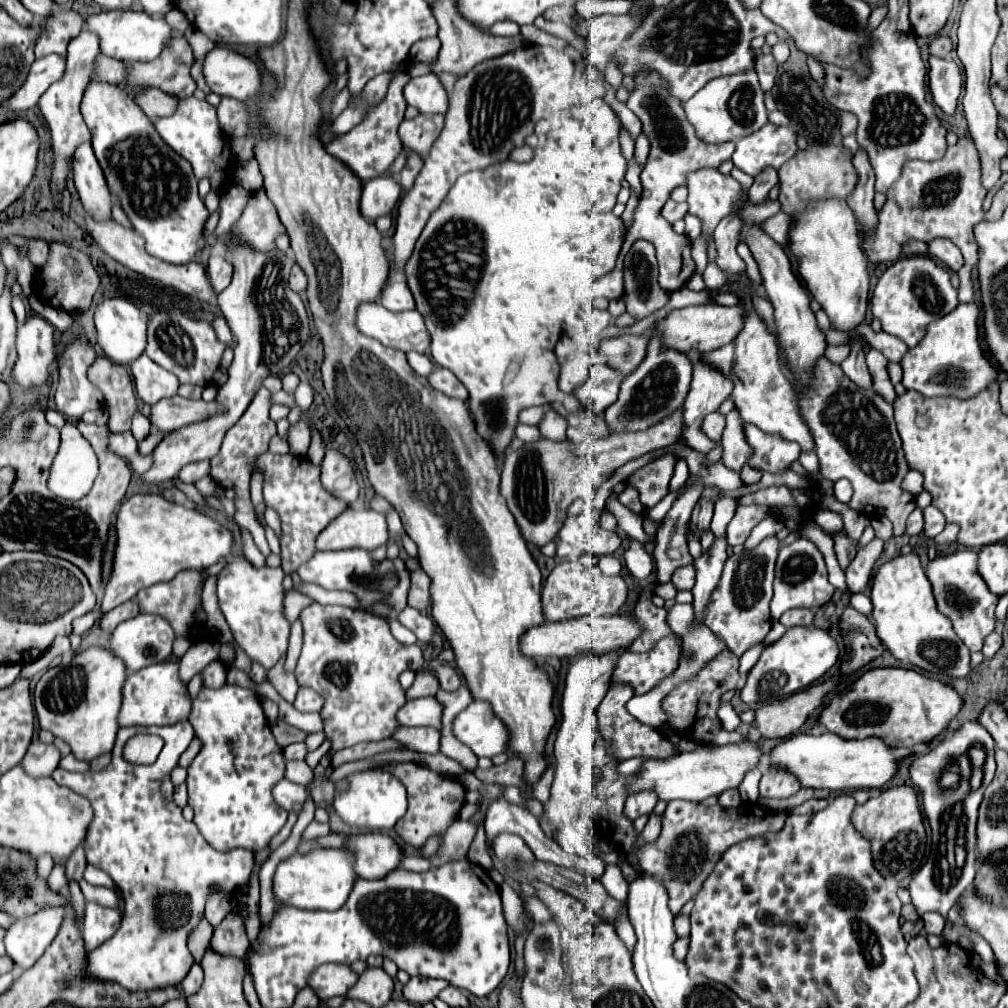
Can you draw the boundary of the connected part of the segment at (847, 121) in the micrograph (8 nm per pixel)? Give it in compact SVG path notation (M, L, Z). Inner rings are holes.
M841 111L841 135L849 135L849 133L855 133L857 129L857 119L855 115L847 113L847 111Z

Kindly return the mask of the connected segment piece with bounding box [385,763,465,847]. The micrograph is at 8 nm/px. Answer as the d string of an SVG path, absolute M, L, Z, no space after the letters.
M397 763L397 765L389 765L385 769L389 769L405 785L405 789L409 793L409 809L403 815L403 819L399 819L395 825L397 835L405 843L409 843L413 847L423 847L431 835L443 833L459 817L459 809L465 801L465 787L457 777L437 775L415 763Z

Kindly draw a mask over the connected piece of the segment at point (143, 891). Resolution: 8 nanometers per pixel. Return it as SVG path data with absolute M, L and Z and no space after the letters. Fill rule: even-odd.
M181 721L167 727L121 727L113 747L113 759L103 771L89 769L85 773L67 773L63 769L55 769L51 775L57 785L69 787L71 791L89 799L93 807L93 821L85 837L87 863L107 871L111 879L121 887L125 897L125 913L117 933L111 939L107 939L107 943L89 953L87 971L97 979L113 979L129 991L149 991L183 981L189 973L189 967L193 965L193 955L187 947L187 937L191 935L191 931L197 929L199 921L203 919L205 903L211 897L215 883L223 893L233 893L235 889L245 887L249 883L249 875L253 871L253 851L213 849L207 841L203 841L203 835L199 833L195 823L185 821L181 807L177 807L173 801L171 771L177 767L181 753L189 747L193 737L195 731L189 721ZM137 733L155 733L163 737L163 751L153 765L131 765L123 759L121 751L125 741Z

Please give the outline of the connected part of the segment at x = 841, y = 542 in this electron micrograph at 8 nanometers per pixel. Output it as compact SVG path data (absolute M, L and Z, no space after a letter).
M841 531L841 535L835 539L837 543L835 543L835 553L837 553L837 561L839 561L839 567L845 571L847 569L847 565L851 563L851 559L855 557L855 553L857 553L857 549L853 547L853 543L849 541L849 537Z

